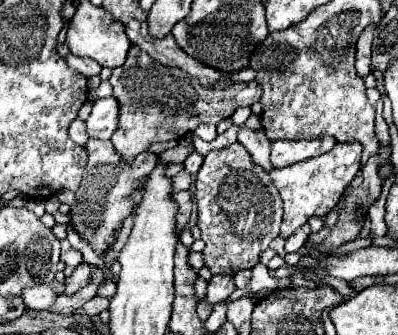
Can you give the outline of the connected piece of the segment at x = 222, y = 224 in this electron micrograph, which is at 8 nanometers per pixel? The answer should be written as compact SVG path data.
M240 143L210 151L204 157L204 165L196 175L194 197L198 203L198 227L202 241L206 241L202 253L212 275L234 275L242 269L252 269L260 253L280 235L280 193L270 175L252 161L250 153Z

